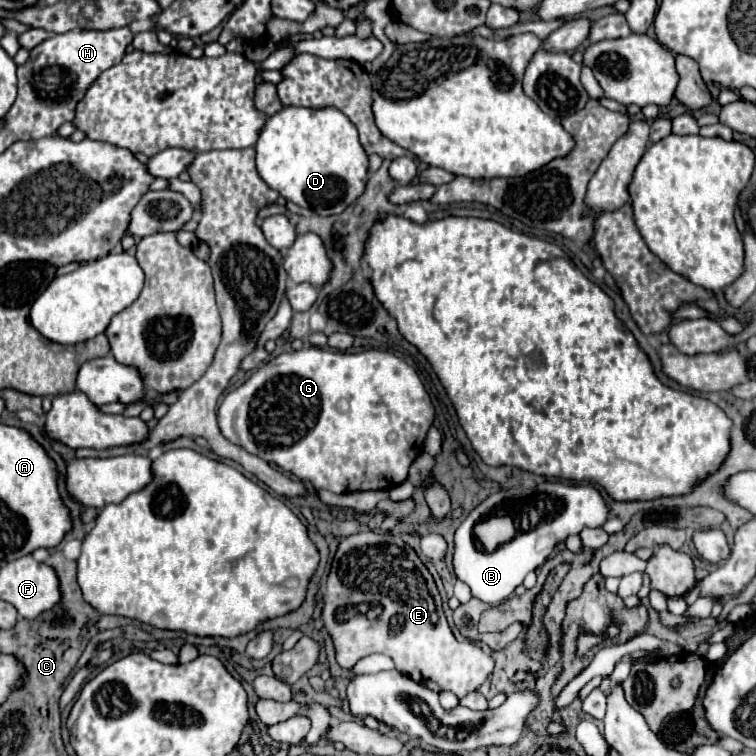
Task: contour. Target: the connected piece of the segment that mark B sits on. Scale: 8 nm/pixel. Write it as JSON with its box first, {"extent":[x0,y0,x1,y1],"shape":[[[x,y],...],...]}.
{"extent":[452,484,612,604],"shape":[[[570,484],[570,486],[562,486],[556,492],[556,498],[560,498],[562,510],[558,512],[558,516],[548,516],[544,522],[540,522],[536,528],[532,528],[530,532],[520,532],[516,534],[514,540],[498,546],[498,550],[494,550],[494,554],[486,554],[482,550],[478,550],[476,546],[476,538],[472,534],[472,528],[478,520],[482,520],[482,516],[486,516],[486,506],[484,502],[478,504],[466,518],[464,522],[458,526],[456,534],[454,534],[454,558],[452,558],[452,566],[454,566],[454,574],[458,580],[462,580],[474,598],[486,602],[486,604],[502,604],[504,600],[510,598],[510,594],[514,592],[514,588],[518,584],[522,584],[524,576],[532,570],[536,570],[538,566],[542,566],[550,554],[554,552],[554,548],[564,542],[570,534],[580,534],[584,528],[598,528],[604,526],[606,520],[612,516],[608,502],[604,500],[604,496],[600,494],[600,490],[592,484]]]}

